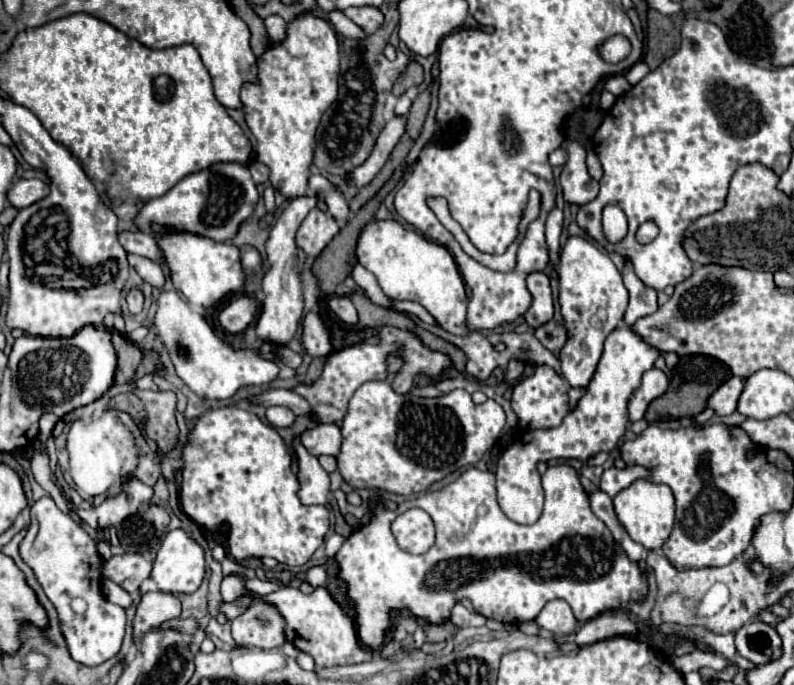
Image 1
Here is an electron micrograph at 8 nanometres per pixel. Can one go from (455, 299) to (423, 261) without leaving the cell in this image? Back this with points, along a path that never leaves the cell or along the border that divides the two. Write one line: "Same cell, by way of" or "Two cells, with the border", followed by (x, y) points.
Same cell, by way of (435, 285)

